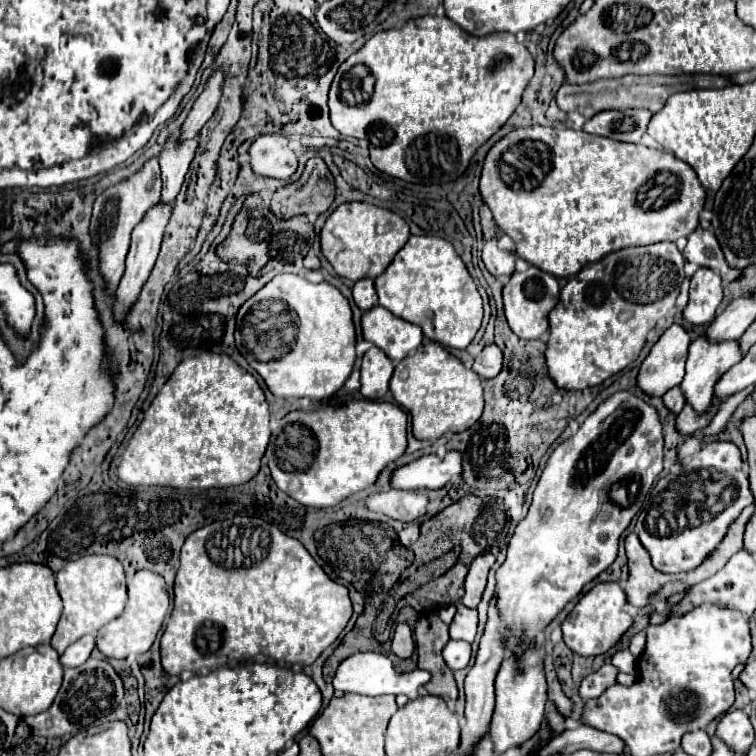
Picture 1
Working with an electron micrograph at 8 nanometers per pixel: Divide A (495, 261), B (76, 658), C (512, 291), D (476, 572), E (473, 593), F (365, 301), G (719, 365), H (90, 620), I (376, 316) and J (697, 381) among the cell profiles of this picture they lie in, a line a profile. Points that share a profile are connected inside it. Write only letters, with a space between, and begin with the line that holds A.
A
B
C
D E
F
G J
H
I

